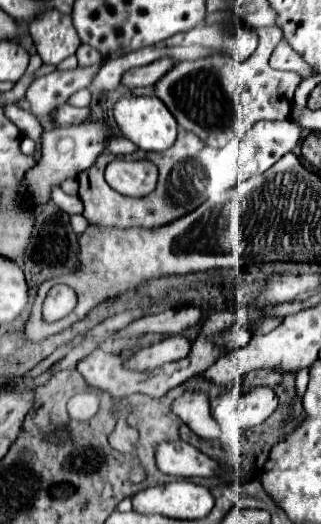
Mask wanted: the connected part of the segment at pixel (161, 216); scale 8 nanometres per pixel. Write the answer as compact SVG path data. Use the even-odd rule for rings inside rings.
M186 129L178 131L176 143L166 149L164 153L152 153L152 151L134 151L132 155L112 155L112 153L102 153L96 159L96 165L92 165L88 171L83 171L78 177L79 196L84 203L84 217L90 224L100 225L100 227L160 227L166 225L192 209L200 207L206 199L206 173L204 167L200 165L198 153L204 149L204 141L196 137L194 133L186 133ZM114 159L150 159L152 163L158 165L160 169L160 179L158 187L152 195L146 199L128 199L116 193L106 181L104 181L104 169L110 161Z

